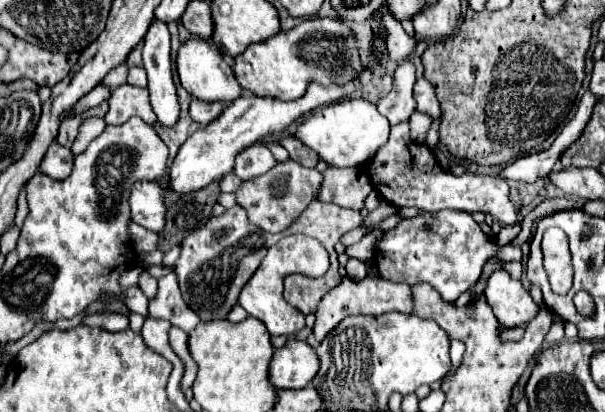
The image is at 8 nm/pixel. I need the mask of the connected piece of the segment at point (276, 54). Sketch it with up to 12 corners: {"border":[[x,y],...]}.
{"border":[[310,18],[234,58],[254,96],[296,100],[310,80],[362,72],[342,20]]}

